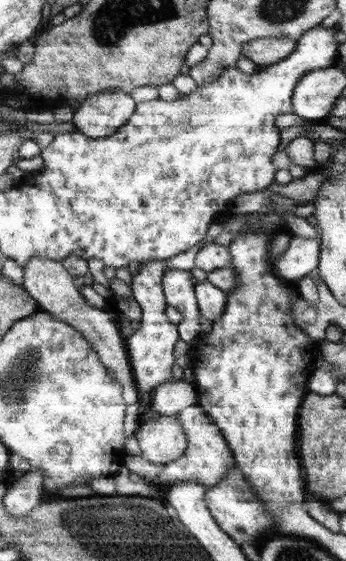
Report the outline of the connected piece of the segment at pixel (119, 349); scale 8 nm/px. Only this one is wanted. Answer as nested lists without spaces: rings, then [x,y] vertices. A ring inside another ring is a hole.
[[[35,255],[23,267],[22,287],[36,300],[39,310],[48,312],[57,320],[65,321],[66,324],[82,334],[93,351],[99,355],[99,361],[110,371],[115,372],[117,382],[124,388],[124,400],[129,404],[138,402],[140,392],[134,381],[125,338],[121,336],[119,322],[113,321],[107,310],[94,307],[87,302],[81,288],[75,285],[75,277],[65,269],[61,261],[57,262]]]

